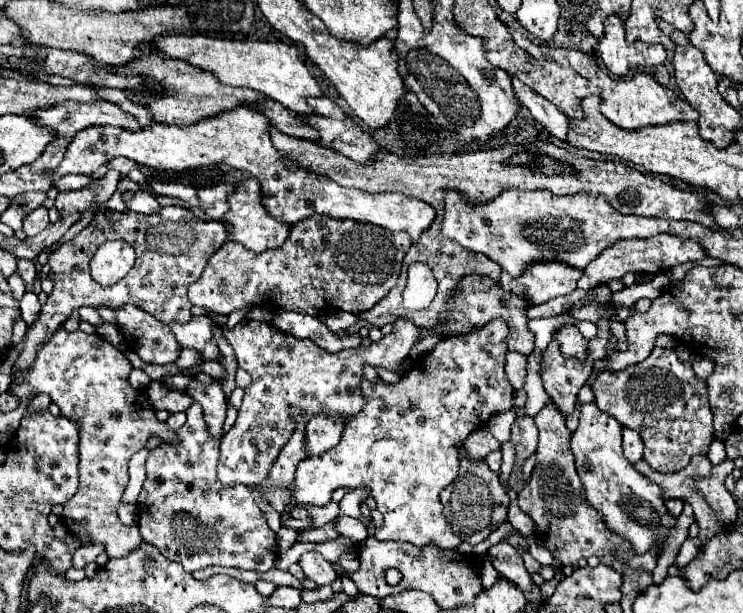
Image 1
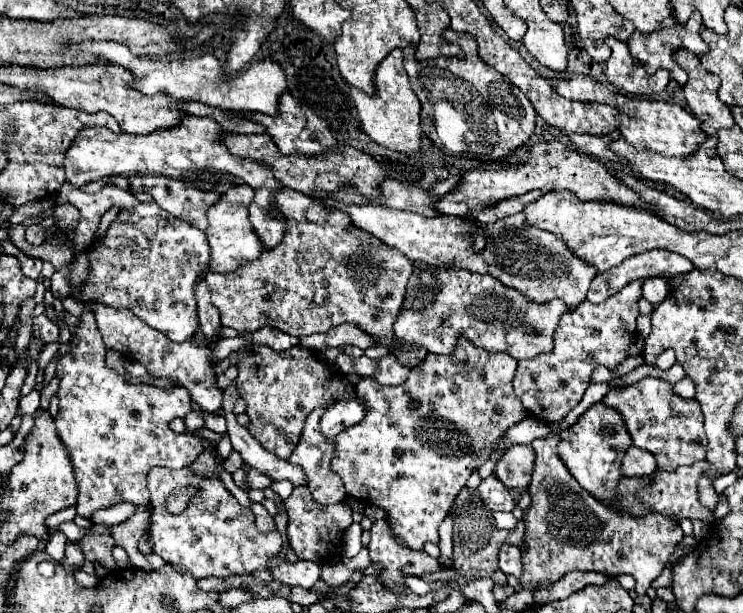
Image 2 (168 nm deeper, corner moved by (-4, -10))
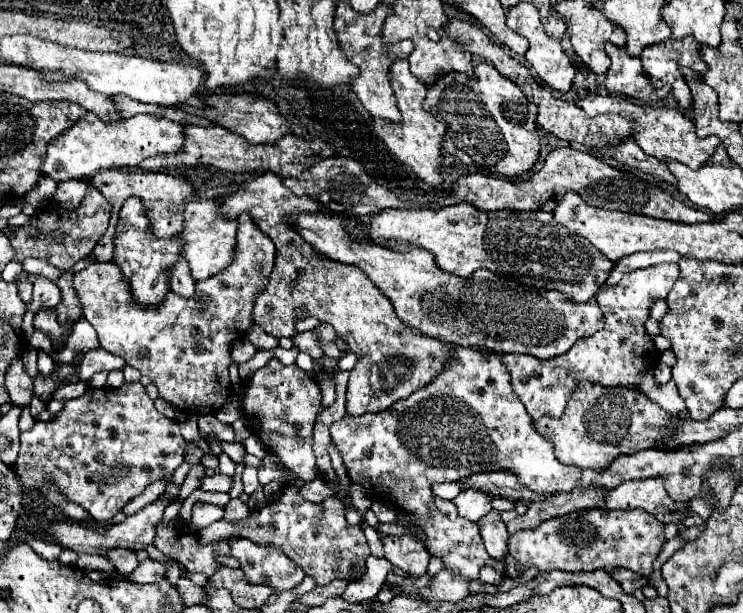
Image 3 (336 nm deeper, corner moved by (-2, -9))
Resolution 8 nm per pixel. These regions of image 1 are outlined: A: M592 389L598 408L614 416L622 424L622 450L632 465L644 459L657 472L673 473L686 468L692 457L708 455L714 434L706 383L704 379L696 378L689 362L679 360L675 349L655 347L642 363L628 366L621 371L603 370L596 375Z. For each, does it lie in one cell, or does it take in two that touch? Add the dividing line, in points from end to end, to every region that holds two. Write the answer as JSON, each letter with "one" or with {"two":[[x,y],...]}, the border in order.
{"A":{"two":[[623,428],[630,427],[641,438],[643,458]]}}

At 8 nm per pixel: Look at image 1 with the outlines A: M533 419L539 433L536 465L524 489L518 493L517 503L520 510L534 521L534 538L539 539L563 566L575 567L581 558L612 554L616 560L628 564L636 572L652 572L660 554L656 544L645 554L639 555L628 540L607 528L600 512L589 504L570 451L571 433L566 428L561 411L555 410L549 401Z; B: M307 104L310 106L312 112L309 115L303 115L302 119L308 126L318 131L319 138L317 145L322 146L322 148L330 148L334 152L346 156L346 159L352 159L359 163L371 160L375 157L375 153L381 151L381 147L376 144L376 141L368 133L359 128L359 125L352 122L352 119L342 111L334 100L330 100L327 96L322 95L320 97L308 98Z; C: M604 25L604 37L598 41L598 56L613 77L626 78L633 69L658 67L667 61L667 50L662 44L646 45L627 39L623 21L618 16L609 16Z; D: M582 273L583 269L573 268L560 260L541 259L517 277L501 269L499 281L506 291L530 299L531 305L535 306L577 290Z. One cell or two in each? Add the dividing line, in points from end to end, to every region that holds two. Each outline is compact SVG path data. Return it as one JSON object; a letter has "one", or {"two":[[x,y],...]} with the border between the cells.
{"A":"one","B":"one","C":"one","D":"one"}

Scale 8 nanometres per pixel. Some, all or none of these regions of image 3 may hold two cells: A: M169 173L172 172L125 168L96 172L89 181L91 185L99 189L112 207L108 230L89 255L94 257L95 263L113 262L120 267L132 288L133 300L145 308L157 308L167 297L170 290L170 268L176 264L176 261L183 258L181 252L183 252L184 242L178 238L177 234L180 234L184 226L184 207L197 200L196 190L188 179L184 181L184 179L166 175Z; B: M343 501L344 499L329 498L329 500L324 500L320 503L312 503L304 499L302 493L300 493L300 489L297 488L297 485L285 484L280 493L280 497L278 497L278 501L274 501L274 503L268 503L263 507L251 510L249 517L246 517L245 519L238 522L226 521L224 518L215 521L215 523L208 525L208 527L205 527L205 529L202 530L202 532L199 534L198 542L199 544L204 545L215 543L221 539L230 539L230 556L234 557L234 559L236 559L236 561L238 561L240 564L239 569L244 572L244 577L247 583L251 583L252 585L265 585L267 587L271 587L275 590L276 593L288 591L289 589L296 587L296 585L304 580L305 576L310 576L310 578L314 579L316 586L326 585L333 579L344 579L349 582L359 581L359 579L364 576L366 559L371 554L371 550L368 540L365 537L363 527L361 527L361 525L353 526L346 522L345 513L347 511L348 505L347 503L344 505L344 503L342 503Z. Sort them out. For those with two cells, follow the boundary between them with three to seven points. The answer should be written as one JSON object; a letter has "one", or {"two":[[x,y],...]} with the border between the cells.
{"A":{"two":[[177,236],[155,237],[141,202],[130,196],[119,210],[112,261]]},"B":{"two":[[230,539],[239,536],[261,546],[275,547],[288,556],[305,575]]}}

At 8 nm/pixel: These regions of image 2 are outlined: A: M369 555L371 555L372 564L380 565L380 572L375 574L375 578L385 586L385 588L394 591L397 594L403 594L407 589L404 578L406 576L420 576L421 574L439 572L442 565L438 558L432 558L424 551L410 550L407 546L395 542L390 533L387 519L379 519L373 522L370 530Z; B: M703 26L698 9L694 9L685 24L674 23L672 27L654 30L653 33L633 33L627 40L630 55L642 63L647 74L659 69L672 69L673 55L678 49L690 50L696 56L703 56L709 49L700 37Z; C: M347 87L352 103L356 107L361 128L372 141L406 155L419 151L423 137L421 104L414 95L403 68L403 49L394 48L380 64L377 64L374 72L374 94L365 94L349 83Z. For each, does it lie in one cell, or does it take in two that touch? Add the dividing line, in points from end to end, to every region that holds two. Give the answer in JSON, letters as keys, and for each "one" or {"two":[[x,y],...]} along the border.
{"A":"one","B":"one","C":"one"}

